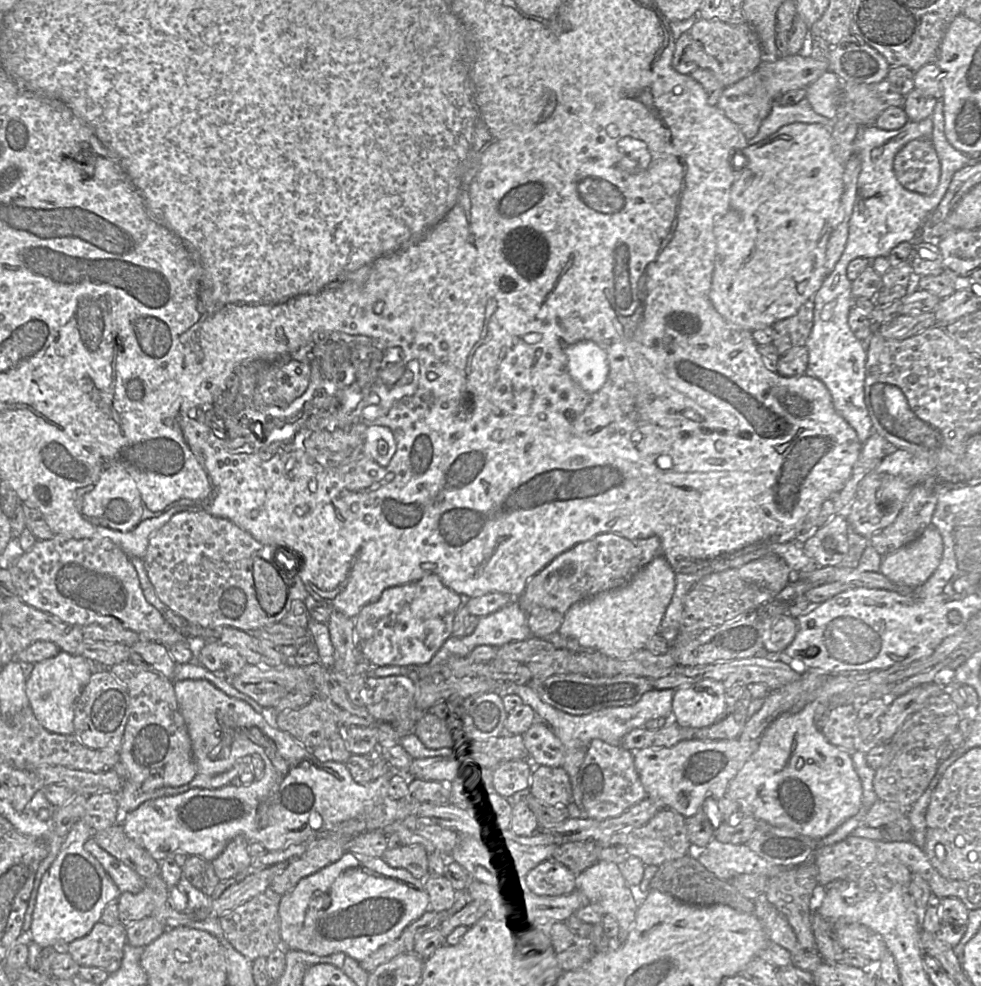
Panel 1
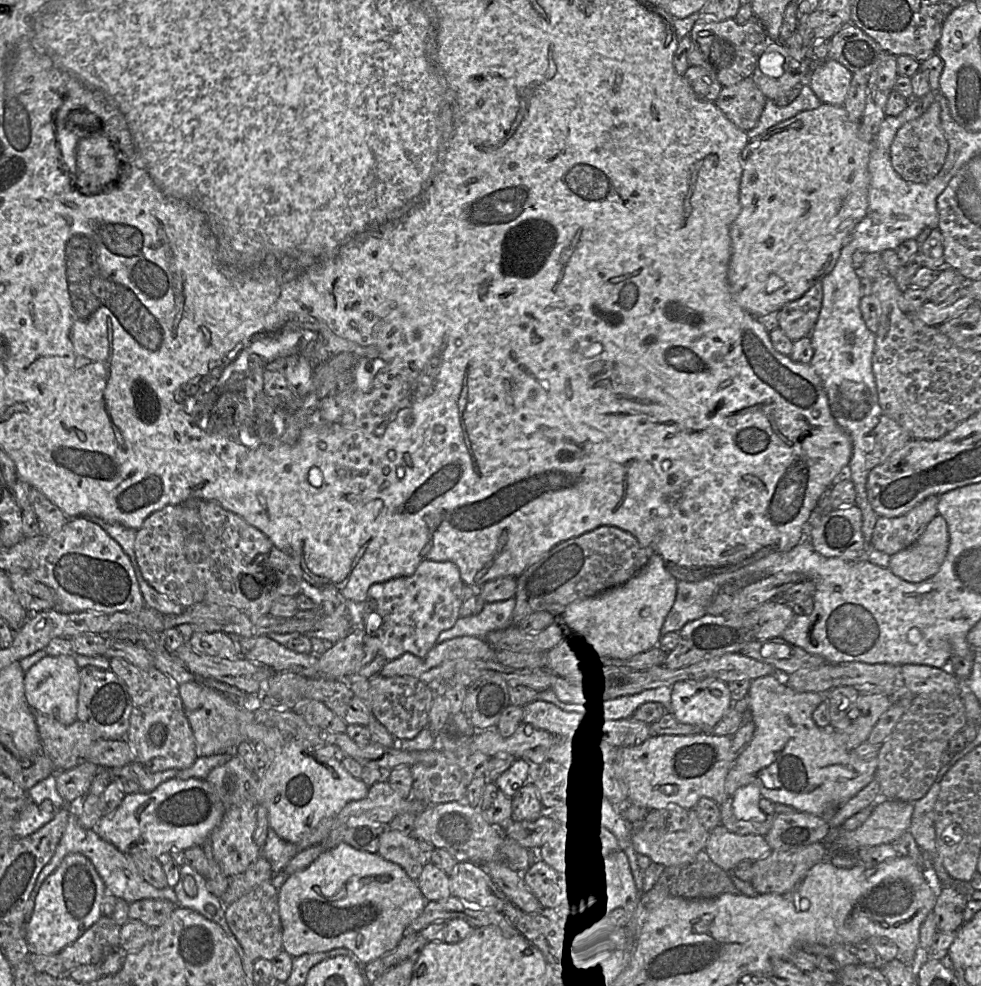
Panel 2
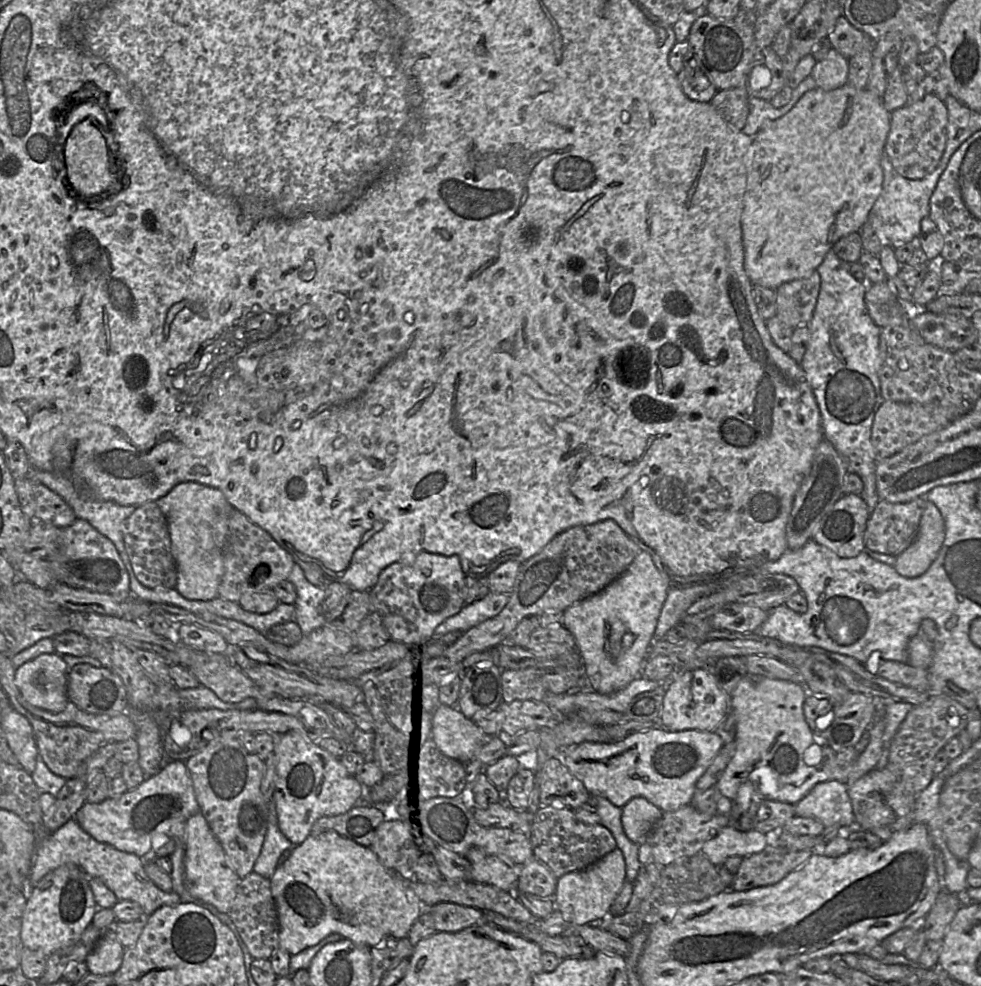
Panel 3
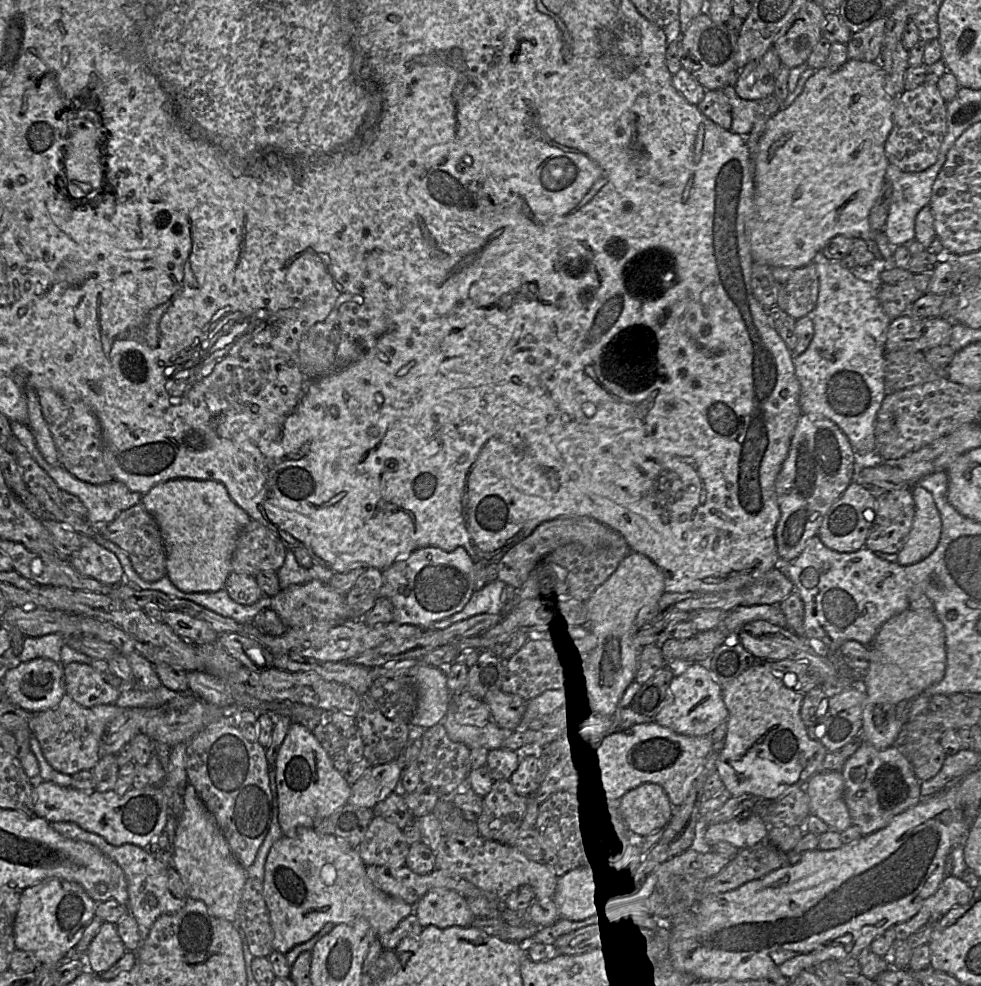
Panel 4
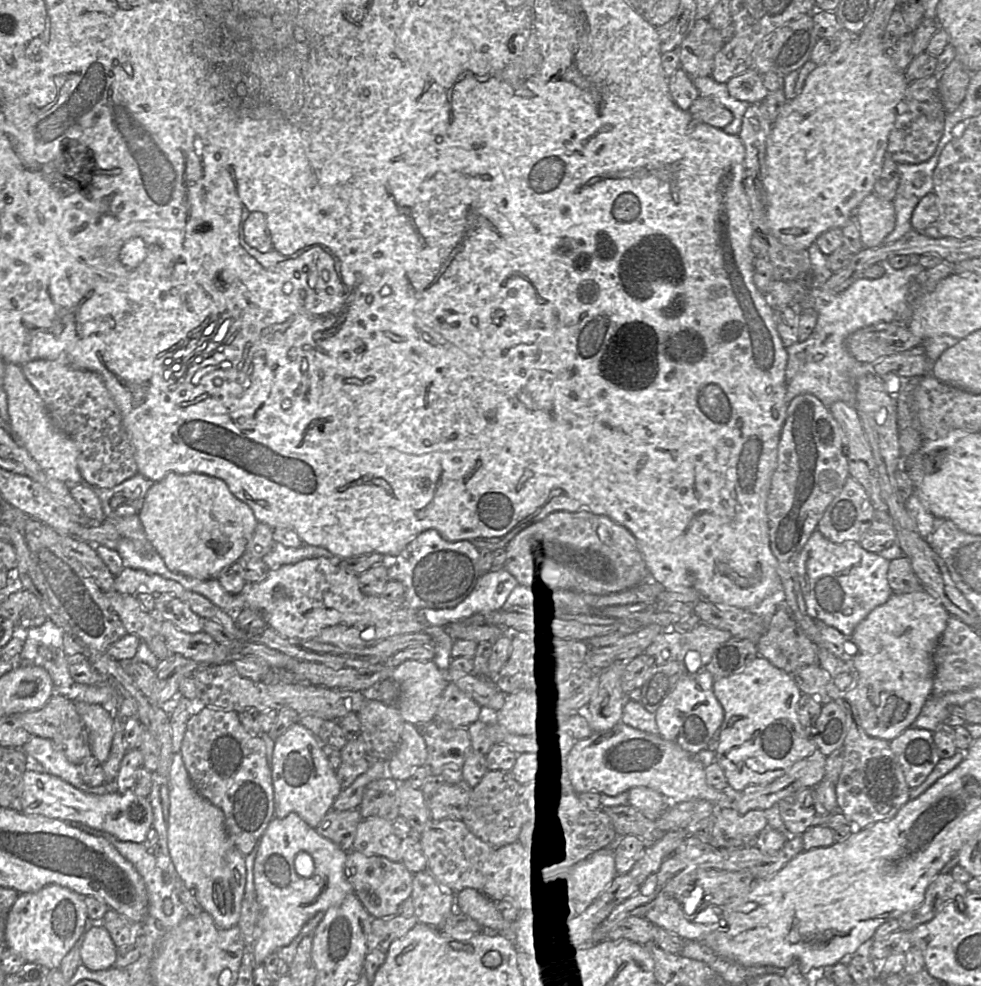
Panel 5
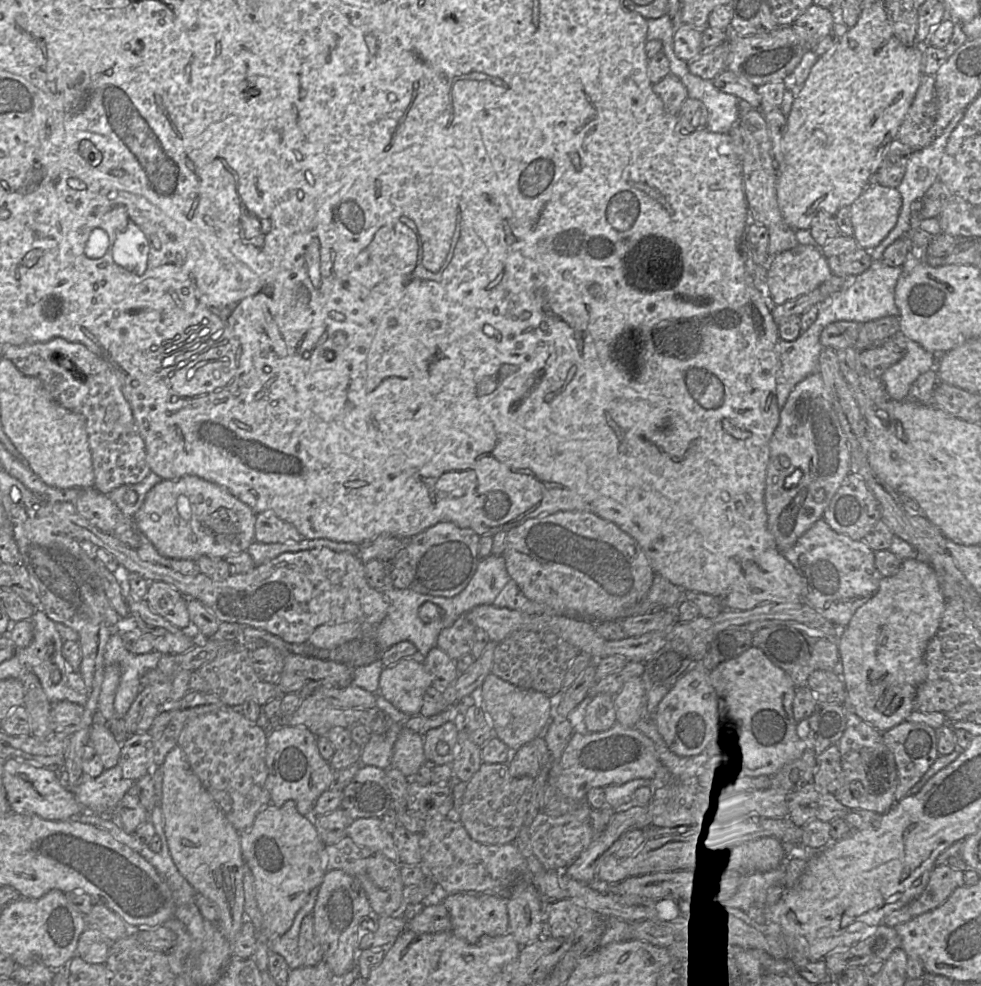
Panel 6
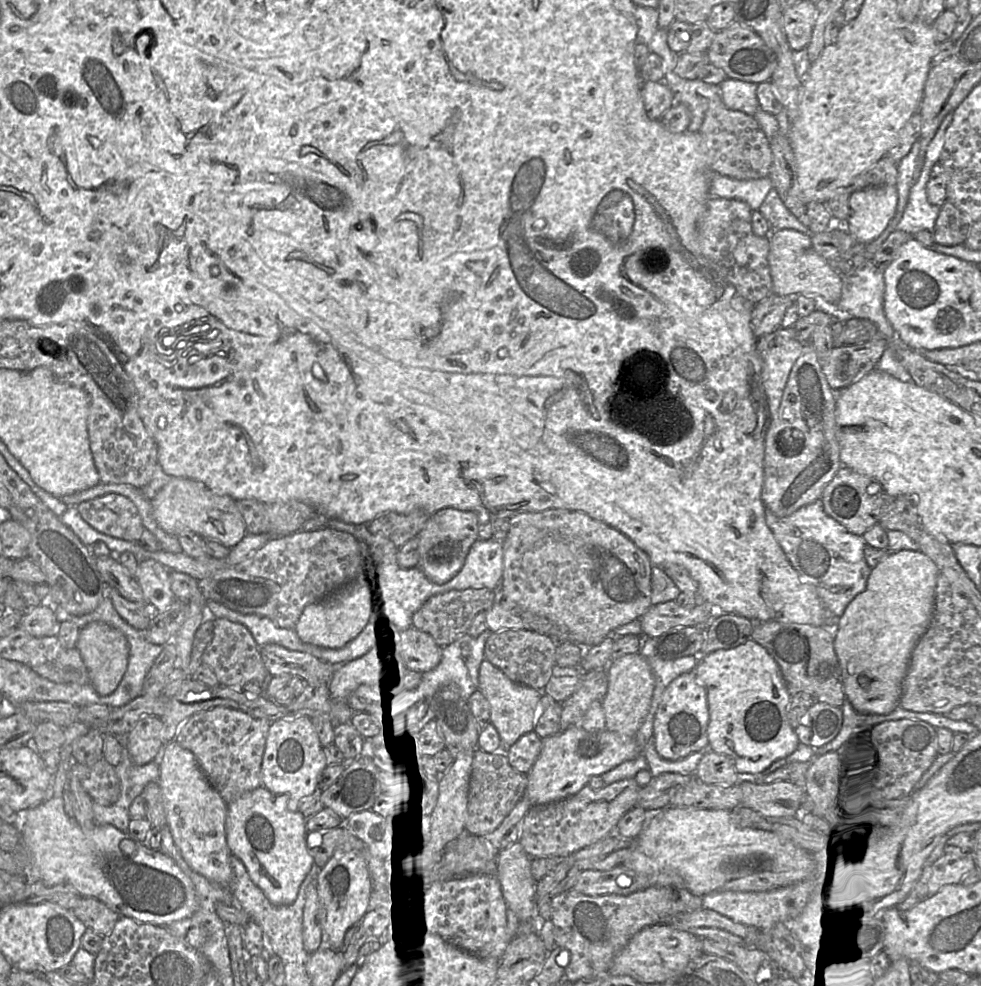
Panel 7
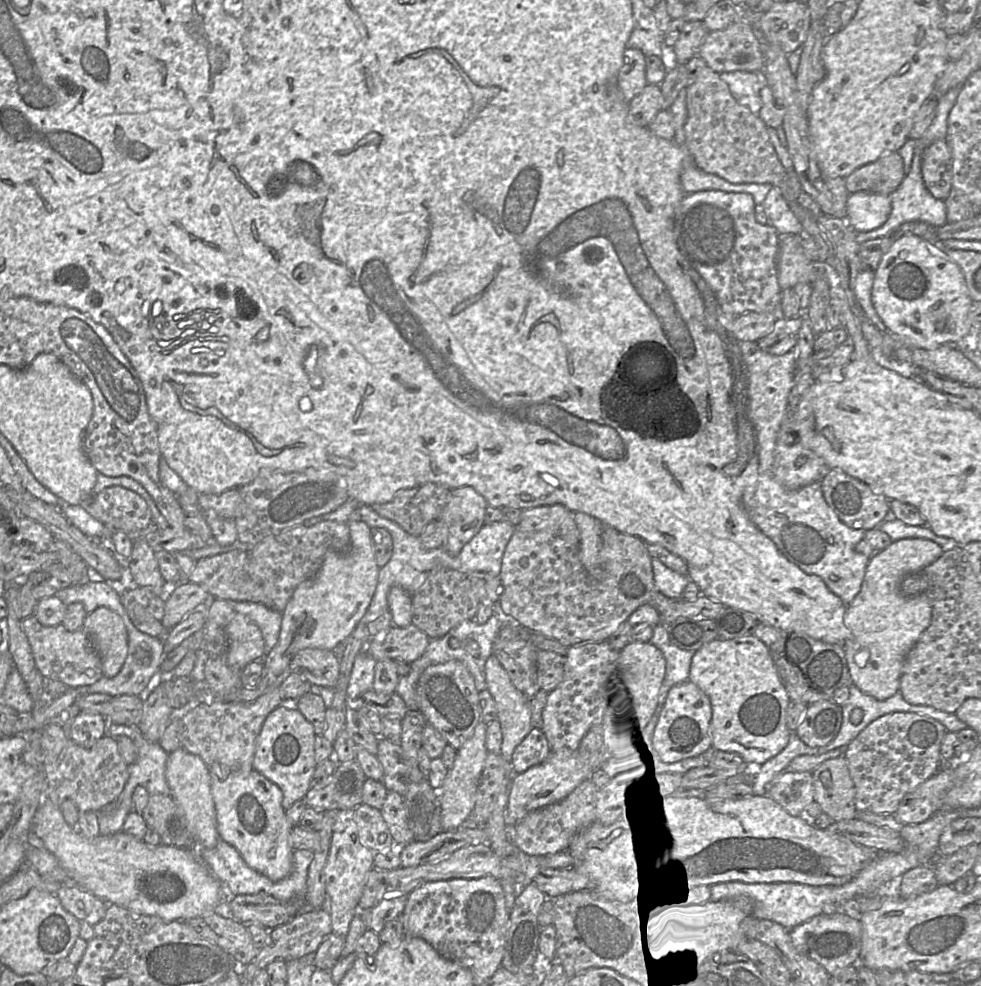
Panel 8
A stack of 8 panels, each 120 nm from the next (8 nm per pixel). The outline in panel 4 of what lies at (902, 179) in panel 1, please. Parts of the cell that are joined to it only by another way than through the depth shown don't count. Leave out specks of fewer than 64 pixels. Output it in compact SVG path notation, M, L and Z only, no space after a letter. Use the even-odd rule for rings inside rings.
M922 84L913 90L905 90L894 100L893 127L885 143L885 153L889 164L904 172L921 172L932 166L938 158L947 132L947 103L942 98L937 85Z

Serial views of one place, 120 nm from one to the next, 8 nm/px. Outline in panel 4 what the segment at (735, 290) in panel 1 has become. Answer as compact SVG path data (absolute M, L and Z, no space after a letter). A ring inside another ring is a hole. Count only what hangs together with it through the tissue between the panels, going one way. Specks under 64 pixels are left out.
M849 59L837 70L825 66L816 70L805 84L802 93L787 108L782 108L773 115L766 124L760 139L754 172L754 203L748 220L748 237L753 262L773 267L798 268L811 264L815 255L823 249L827 242L837 236L862 238L870 245L874 240L874 231L869 224L869 212L879 196L886 180L886 169L889 164L885 143L893 127L894 99L885 90L885 71L880 62L865 62Z

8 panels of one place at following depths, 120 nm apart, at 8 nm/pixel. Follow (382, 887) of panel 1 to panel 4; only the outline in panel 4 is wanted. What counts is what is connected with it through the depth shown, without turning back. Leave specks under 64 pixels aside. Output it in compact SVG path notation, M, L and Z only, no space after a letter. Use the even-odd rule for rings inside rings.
M298 827L295 837L283 836L271 847L263 879L263 894L274 933L273 950L284 955L295 946L314 937L327 924L351 924L363 917L369 921L376 936L393 931L401 921L414 913L414 907L394 898L374 886L366 873L366 865L357 849L344 839L317 833L314 829Z

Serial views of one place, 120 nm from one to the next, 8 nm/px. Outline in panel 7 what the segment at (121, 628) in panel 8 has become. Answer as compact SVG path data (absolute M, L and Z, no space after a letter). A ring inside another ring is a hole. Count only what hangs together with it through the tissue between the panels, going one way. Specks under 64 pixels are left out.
M92 621L80 629L76 648L87 668L89 681L101 696L111 695L122 681L128 665L129 644L122 632L102 621Z

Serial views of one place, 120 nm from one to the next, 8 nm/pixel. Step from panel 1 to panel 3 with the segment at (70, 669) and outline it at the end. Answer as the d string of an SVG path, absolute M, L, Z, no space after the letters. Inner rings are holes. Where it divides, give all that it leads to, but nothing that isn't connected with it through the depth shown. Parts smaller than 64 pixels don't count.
M58 653L42 654L15 671L15 684L32 706L51 712L65 710L69 667Z

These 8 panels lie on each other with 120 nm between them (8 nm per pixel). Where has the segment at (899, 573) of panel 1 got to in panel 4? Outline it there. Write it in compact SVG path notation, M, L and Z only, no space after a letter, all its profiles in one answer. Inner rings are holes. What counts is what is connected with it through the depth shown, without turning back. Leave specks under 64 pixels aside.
M920 485L911 488L915 515L909 537L898 552L897 563L908 566L927 558L937 547L942 522L931 493Z

